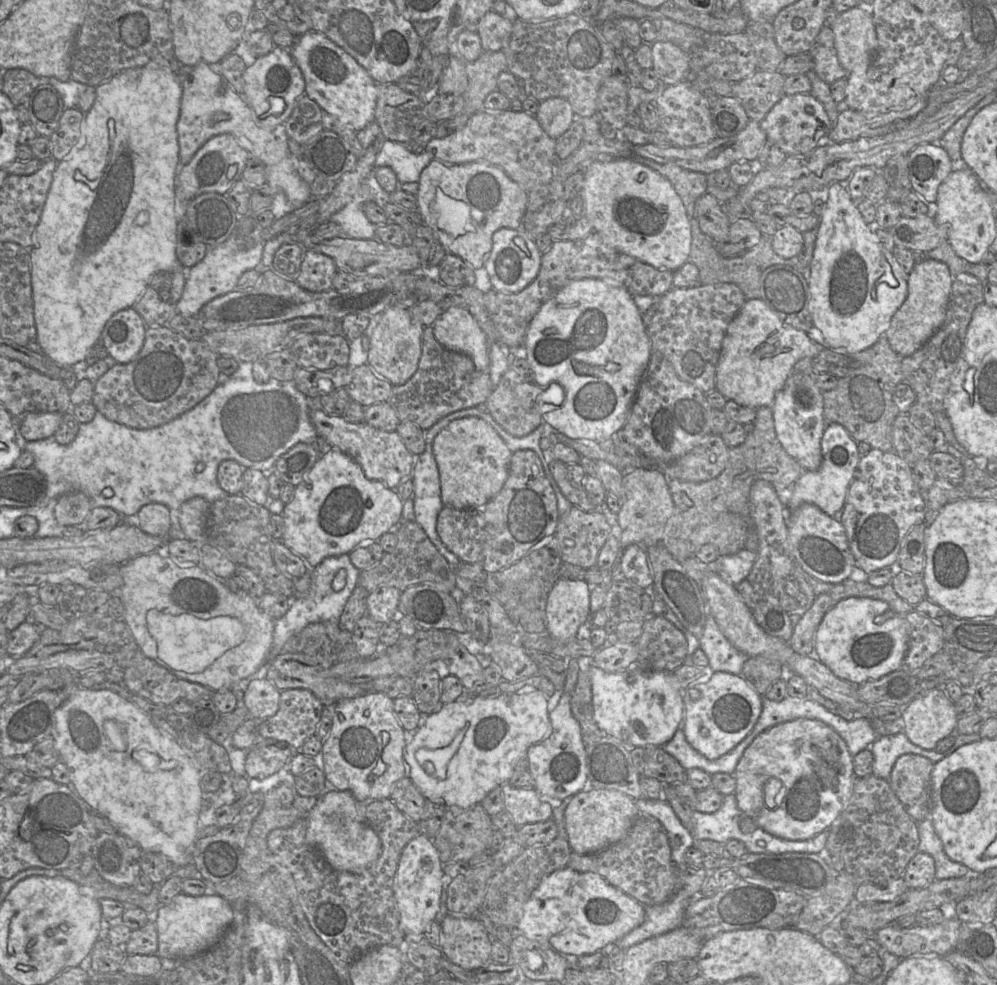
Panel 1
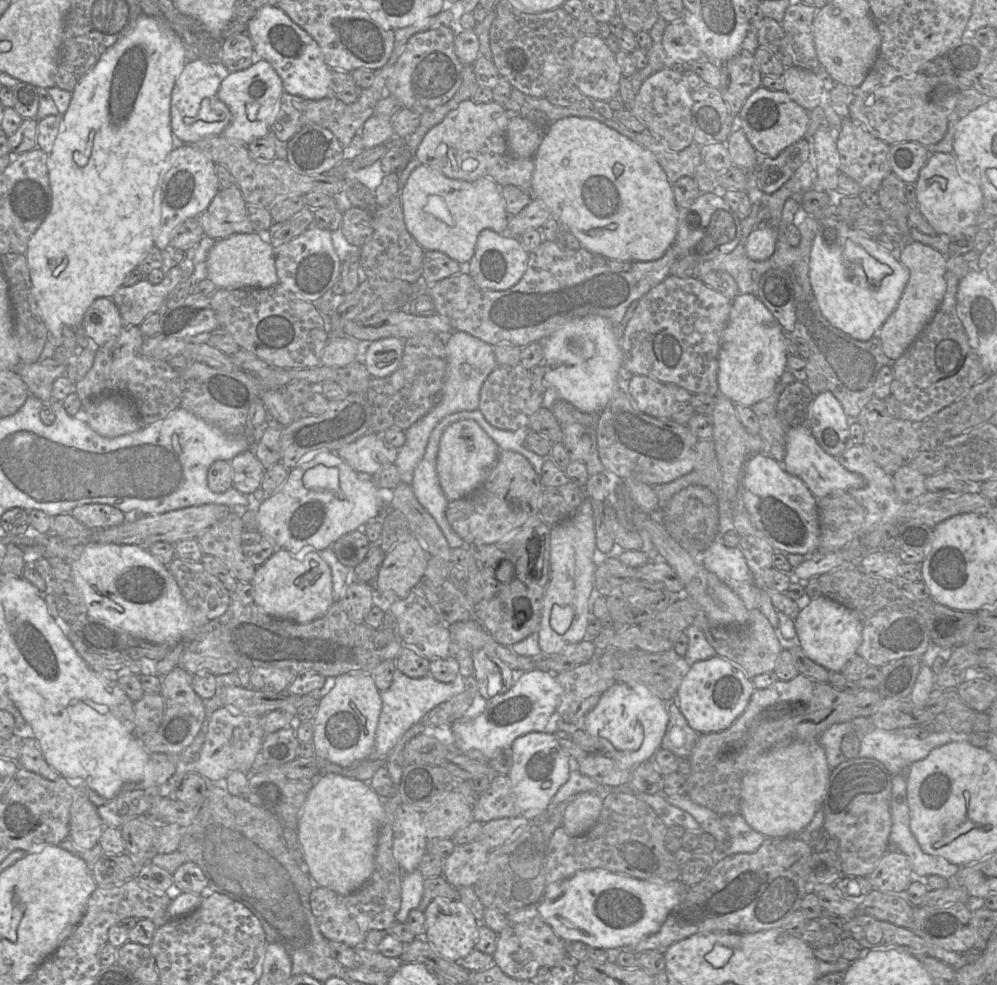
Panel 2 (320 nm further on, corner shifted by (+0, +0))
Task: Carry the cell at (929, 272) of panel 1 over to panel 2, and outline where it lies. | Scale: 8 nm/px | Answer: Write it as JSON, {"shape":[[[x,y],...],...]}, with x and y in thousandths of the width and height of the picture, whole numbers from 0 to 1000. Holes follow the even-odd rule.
{"shape":[[[921,246],[906,251],[903,266],[911,273],[912,284],[899,313],[882,334],[885,355],[895,366],[908,358],[943,312],[949,294],[949,265],[942,255]]]}

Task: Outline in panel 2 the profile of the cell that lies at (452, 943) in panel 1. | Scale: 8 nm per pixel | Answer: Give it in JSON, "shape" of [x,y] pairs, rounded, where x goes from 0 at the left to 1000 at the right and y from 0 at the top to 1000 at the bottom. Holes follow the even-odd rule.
{"shape":[[[435,912],[425,926],[429,957],[443,973],[458,977],[467,973],[479,954],[480,937],[472,925],[460,914]]]}

